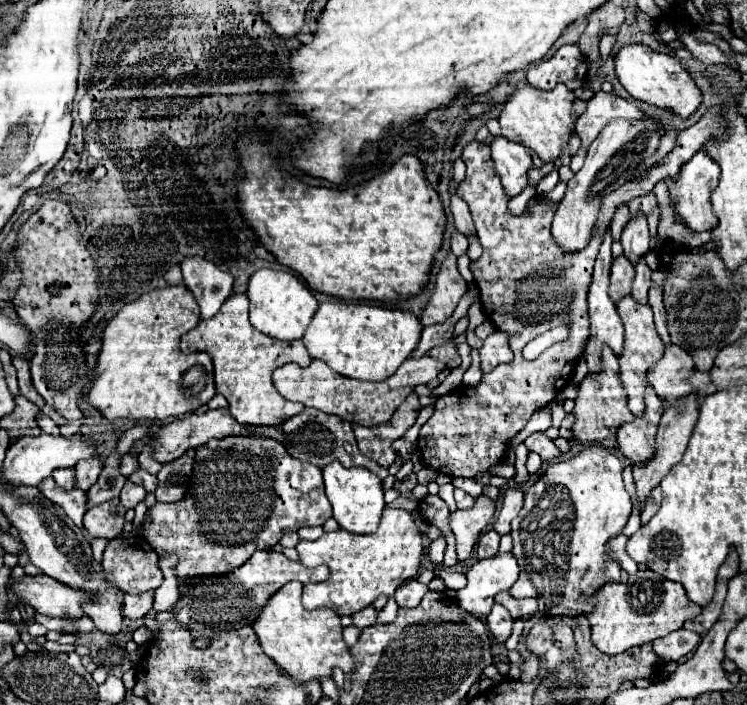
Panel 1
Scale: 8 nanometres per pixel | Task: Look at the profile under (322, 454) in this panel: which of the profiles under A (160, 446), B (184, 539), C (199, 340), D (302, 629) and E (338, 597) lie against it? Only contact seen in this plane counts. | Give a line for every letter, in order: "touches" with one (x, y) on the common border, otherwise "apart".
A: touches (282, 431)
B: touches (298, 458)
C: touches (292, 416)
D: apart
E: apart

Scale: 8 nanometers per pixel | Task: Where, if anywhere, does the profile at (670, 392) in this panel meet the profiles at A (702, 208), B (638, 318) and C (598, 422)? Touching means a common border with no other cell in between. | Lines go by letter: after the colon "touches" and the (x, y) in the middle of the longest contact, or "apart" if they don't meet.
A: apart
B: touches (653, 362)
C: apart

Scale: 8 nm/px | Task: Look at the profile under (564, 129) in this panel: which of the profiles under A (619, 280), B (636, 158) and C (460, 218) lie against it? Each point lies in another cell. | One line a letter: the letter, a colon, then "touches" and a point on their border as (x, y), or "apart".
A: apart
B: apart
C: apart

